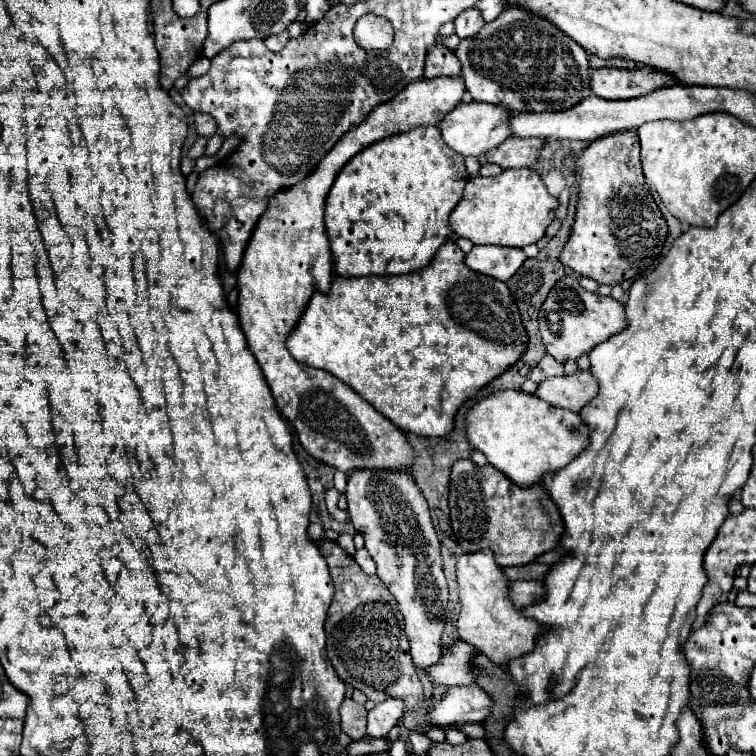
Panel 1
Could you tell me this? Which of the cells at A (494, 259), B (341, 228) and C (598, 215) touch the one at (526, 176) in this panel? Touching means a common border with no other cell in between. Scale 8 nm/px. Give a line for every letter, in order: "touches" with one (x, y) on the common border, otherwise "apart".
A: touches (499, 245)
B: touches (455, 207)
C: apart

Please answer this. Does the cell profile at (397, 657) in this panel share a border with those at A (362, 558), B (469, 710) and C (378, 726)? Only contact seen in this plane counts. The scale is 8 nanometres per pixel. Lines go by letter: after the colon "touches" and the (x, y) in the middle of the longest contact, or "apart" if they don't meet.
A: touches (360, 567)
B: touches (427, 715)
C: touches (396, 697)

